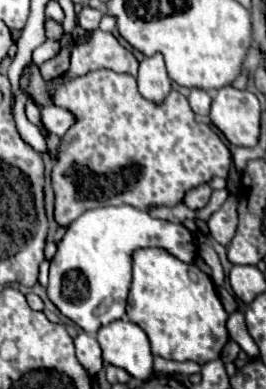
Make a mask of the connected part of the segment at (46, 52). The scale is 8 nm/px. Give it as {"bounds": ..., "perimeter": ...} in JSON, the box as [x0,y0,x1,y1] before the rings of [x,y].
{"bounds":[33,40,59,66],"perimeter":[[[45,40],[35,52],[33,52],[33,64],[39,66],[39,62],[45,62],[47,58],[53,58],[59,52],[59,40]]]}

